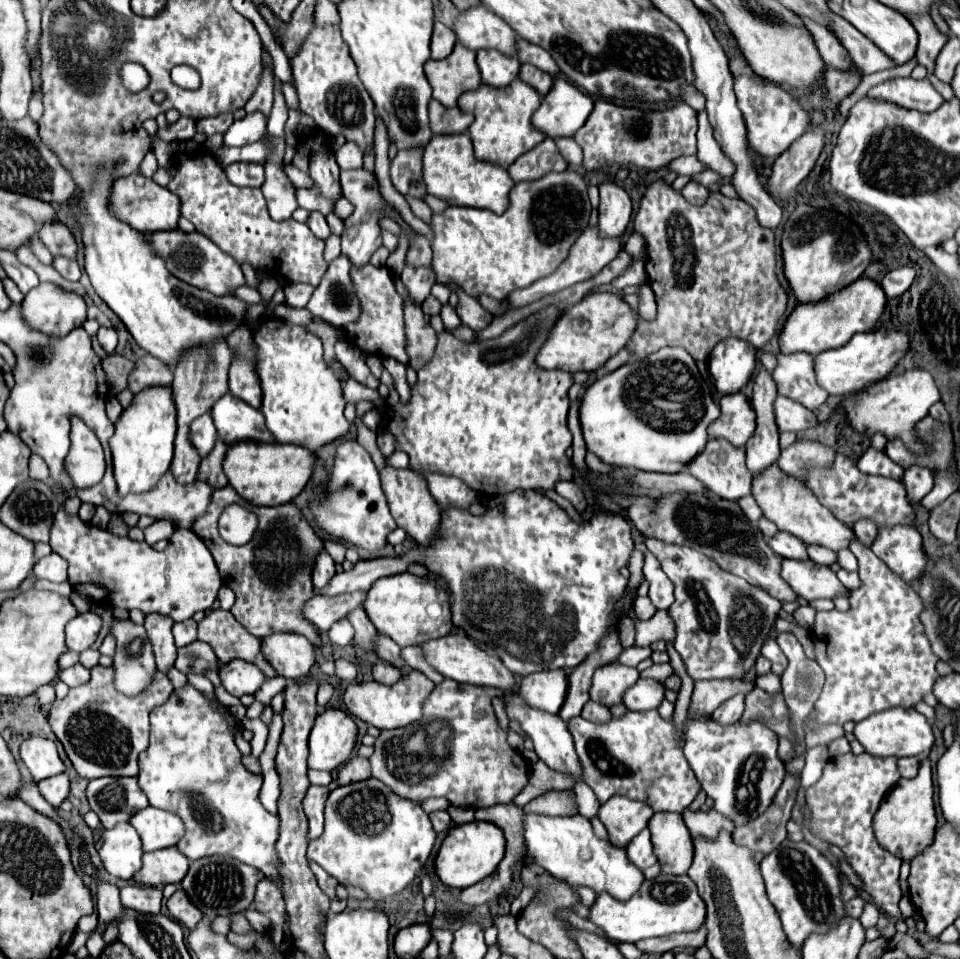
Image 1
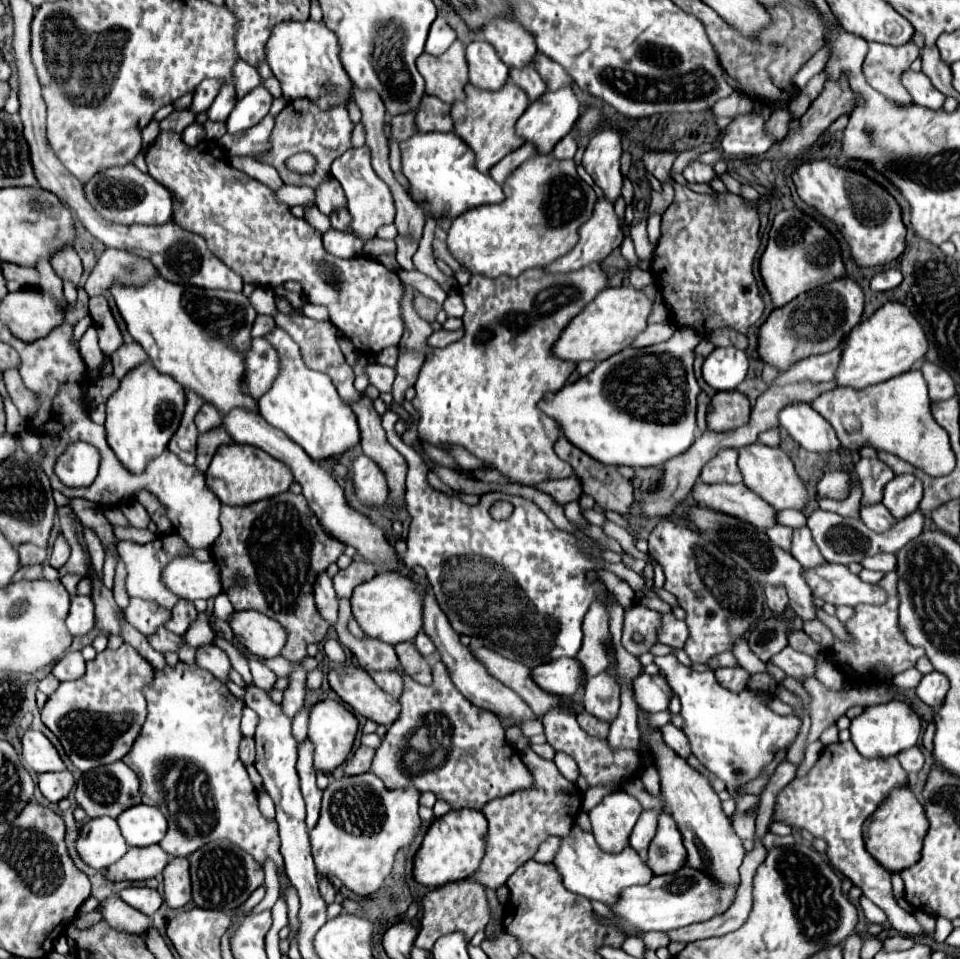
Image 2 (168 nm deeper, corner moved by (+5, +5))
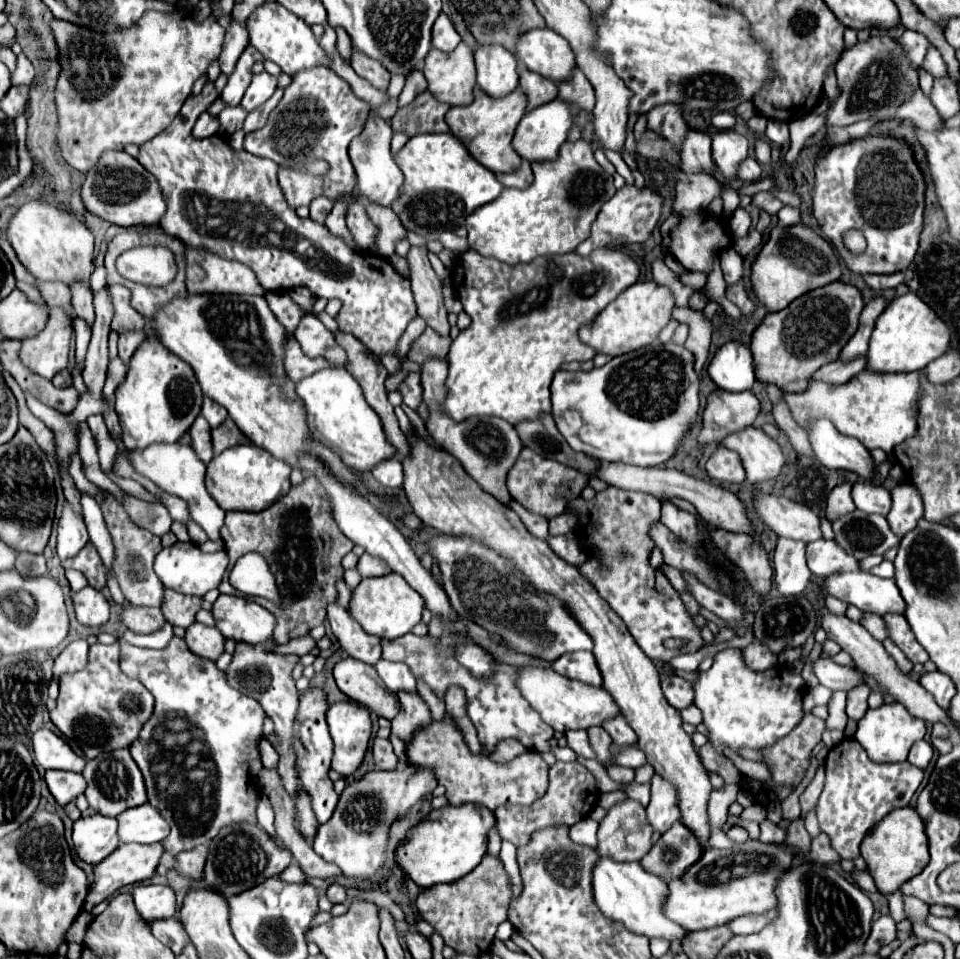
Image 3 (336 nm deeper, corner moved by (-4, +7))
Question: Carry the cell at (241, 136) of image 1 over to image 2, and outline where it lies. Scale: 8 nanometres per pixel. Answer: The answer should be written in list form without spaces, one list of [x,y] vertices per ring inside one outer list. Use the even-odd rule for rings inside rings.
[[[263,85],[251,89],[243,99],[237,101],[231,115],[227,117],[227,131],[237,133],[259,123],[259,119],[263,119],[263,115],[269,113],[271,101],[273,97]]]

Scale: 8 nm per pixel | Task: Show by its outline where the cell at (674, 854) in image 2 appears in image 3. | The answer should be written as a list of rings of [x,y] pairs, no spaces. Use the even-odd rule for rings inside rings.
[[[680,821],[672,825],[656,845],[640,859],[642,867],[650,873],[656,873],[660,879],[670,881],[686,873],[702,855],[702,847]]]

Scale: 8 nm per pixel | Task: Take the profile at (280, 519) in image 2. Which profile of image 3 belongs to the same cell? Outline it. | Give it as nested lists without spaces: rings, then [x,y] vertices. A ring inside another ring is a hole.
[[[306,477],[300,485],[296,485],[296,487],[292,487],[290,491],[288,491],[288,495],[284,495],[282,499],[278,499],[276,503],[272,503],[268,509],[264,509],[264,511],[226,511],[226,523],[224,523],[224,527],[222,527],[222,541],[224,541],[224,545],[226,545],[226,553],[228,553],[228,557],[230,557],[230,565],[228,565],[228,573],[226,573],[226,577],[222,579],[222,583],[220,583],[220,593],[226,593],[226,595],[238,595],[238,591],[234,589],[234,587],[230,587],[230,583],[228,583],[228,575],[230,575],[230,571],[232,571],[232,567],[234,567],[234,563],[242,557],[242,555],[246,555],[246,553],[250,553],[250,551],[256,551],[256,553],[260,553],[264,559],[266,559],[266,563],[270,565],[270,571],[272,571],[272,575],[276,577],[276,585],[278,585],[278,591],[280,591],[280,595],[282,595],[282,603],[274,603],[274,601],[268,601],[268,599],[264,599],[264,597],[260,597],[260,605],[264,607],[264,609],[268,609],[274,617],[276,617],[276,643],[280,643],[280,645],[286,645],[288,641],[290,641],[290,633],[292,633],[292,629],[298,625],[298,623],[306,623],[308,627],[316,627],[316,625],[320,625],[320,623],[324,623],[324,619],[326,619],[326,603],[328,601],[334,601],[336,597],[338,597],[338,593],[336,593],[336,579],[338,577],[342,577],[342,573],[344,573],[344,569],[342,569],[342,565],[340,565],[340,561],[342,561],[342,557],[346,555],[346,553],[350,553],[352,551],[352,547],[354,547],[354,543],[336,527],[336,521],[332,519],[332,511],[330,511],[330,505],[328,505],[328,501],[326,501],[326,495],[324,495],[324,489],[322,489],[322,485],[318,483],[318,481],[314,481],[312,477]]]

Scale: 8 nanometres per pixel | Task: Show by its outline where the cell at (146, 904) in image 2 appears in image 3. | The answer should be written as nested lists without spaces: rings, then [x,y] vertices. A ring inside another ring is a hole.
[[[138,885],[132,891],[136,911],[142,919],[168,919],[176,913],[176,895],[168,885]]]

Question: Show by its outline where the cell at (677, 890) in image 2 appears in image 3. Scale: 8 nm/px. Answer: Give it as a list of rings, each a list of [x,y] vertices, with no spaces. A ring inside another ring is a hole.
[[[752,839],[734,849],[710,849],[682,877],[668,883],[664,915],[686,931],[698,931],[726,925],[740,915],[764,913],[776,907],[776,879],[788,867],[792,867],[790,853]]]

